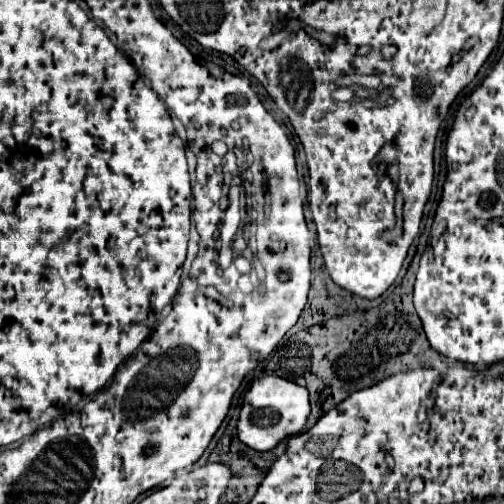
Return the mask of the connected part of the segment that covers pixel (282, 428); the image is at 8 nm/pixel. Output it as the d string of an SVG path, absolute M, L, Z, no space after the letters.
M264 376L258 378L244 396L240 418L238 418L238 438L260 452L274 450L282 440L302 434L310 416L310 394L304 386L298 386L286 378Z

